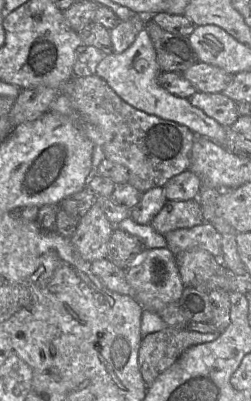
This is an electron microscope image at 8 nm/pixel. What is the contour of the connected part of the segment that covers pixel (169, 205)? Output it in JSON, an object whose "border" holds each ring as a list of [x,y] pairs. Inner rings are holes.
{"border":[[[166,201],[161,210],[151,220],[150,225],[159,234],[165,235],[170,231],[191,228],[204,222],[199,202]]]}

